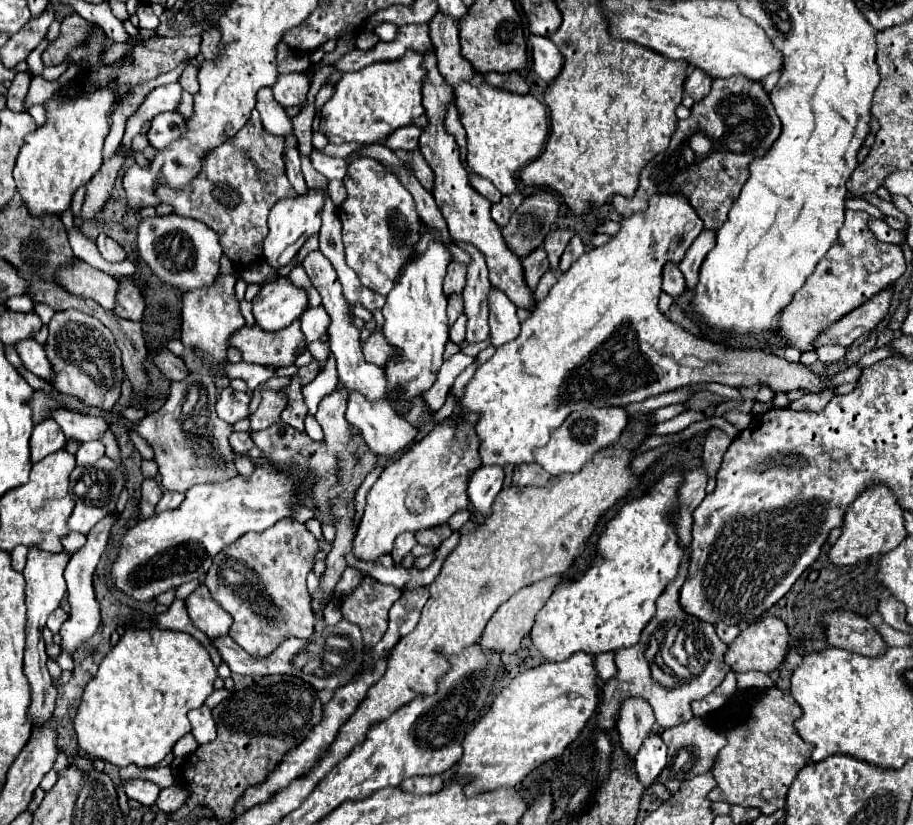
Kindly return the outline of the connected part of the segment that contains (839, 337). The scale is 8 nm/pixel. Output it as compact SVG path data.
M884 289L878 295L874 295L868 303L864 303L862 307L850 311L846 317L836 321L830 329L822 331L820 337L816 339L814 347L828 345L828 343L850 347L860 335L874 331L876 325L888 315L892 295L894 295L892 289Z

